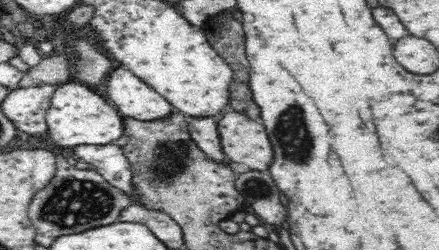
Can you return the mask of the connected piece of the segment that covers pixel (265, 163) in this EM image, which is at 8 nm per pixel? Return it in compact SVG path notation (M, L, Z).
M229 112L219 122L219 138L223 152L237 168L267 170L273 162L273 146L265 128L245 114Z

